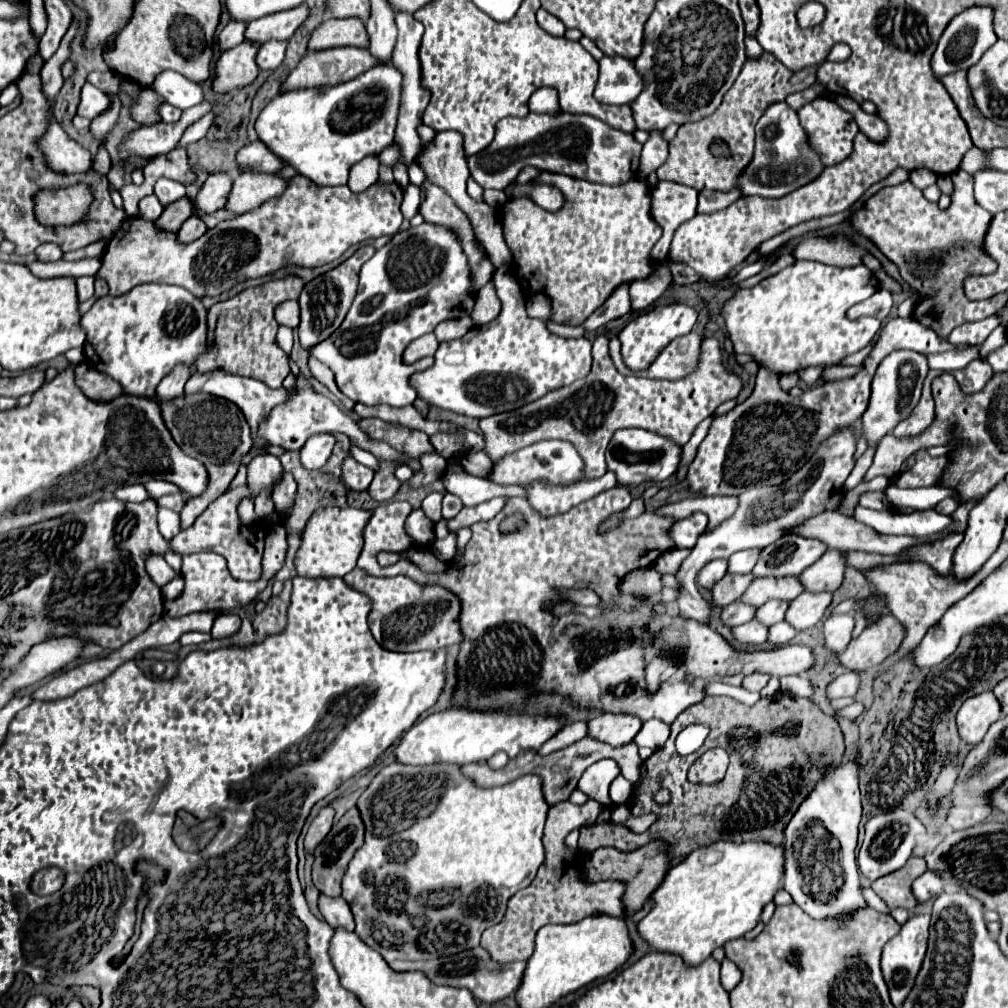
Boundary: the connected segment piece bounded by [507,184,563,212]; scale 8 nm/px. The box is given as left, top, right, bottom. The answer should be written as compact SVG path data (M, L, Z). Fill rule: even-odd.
M509 186L507 188L507 198L515 198L515 196L521 196L521 194L527 194L533 198L533 202L537 202L541 208L549 210L549 212L557 212L561 206L563 206L563 194L557 190L557 188L551 188L551 186Z

